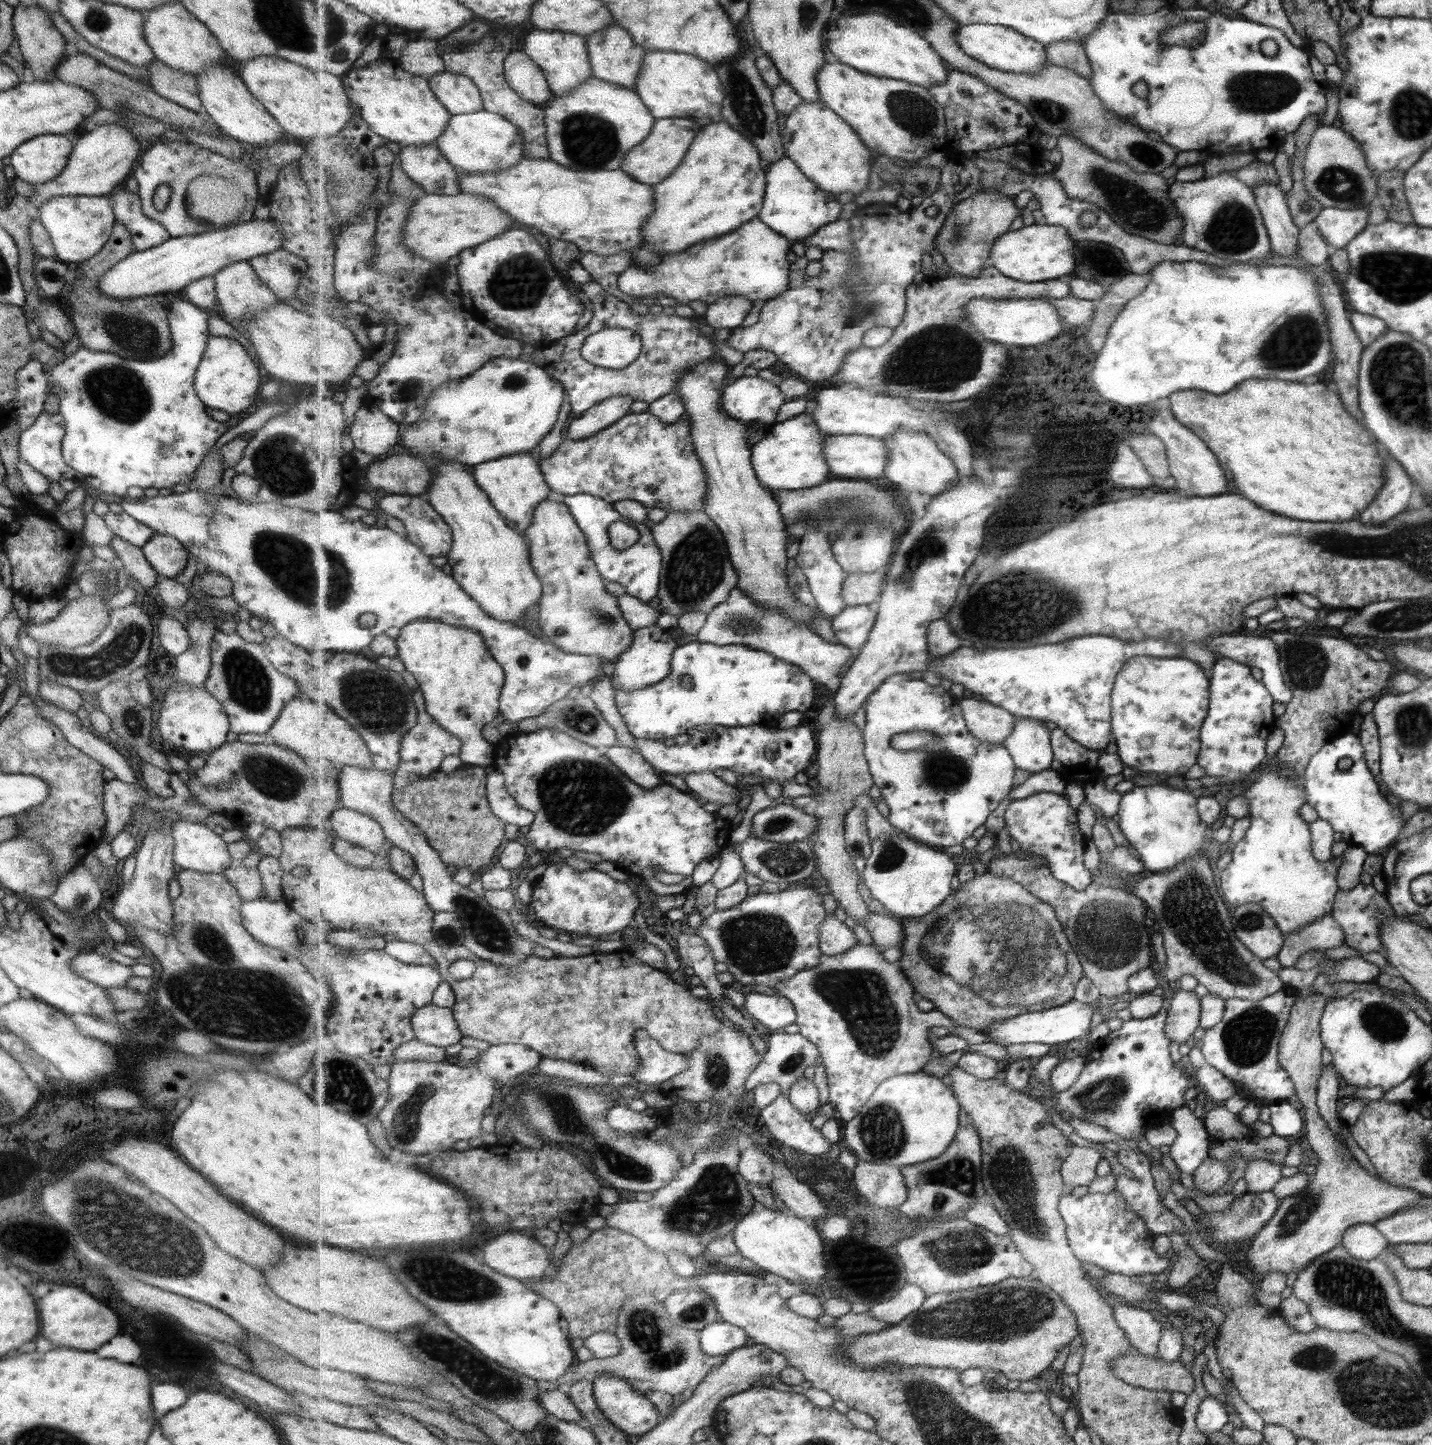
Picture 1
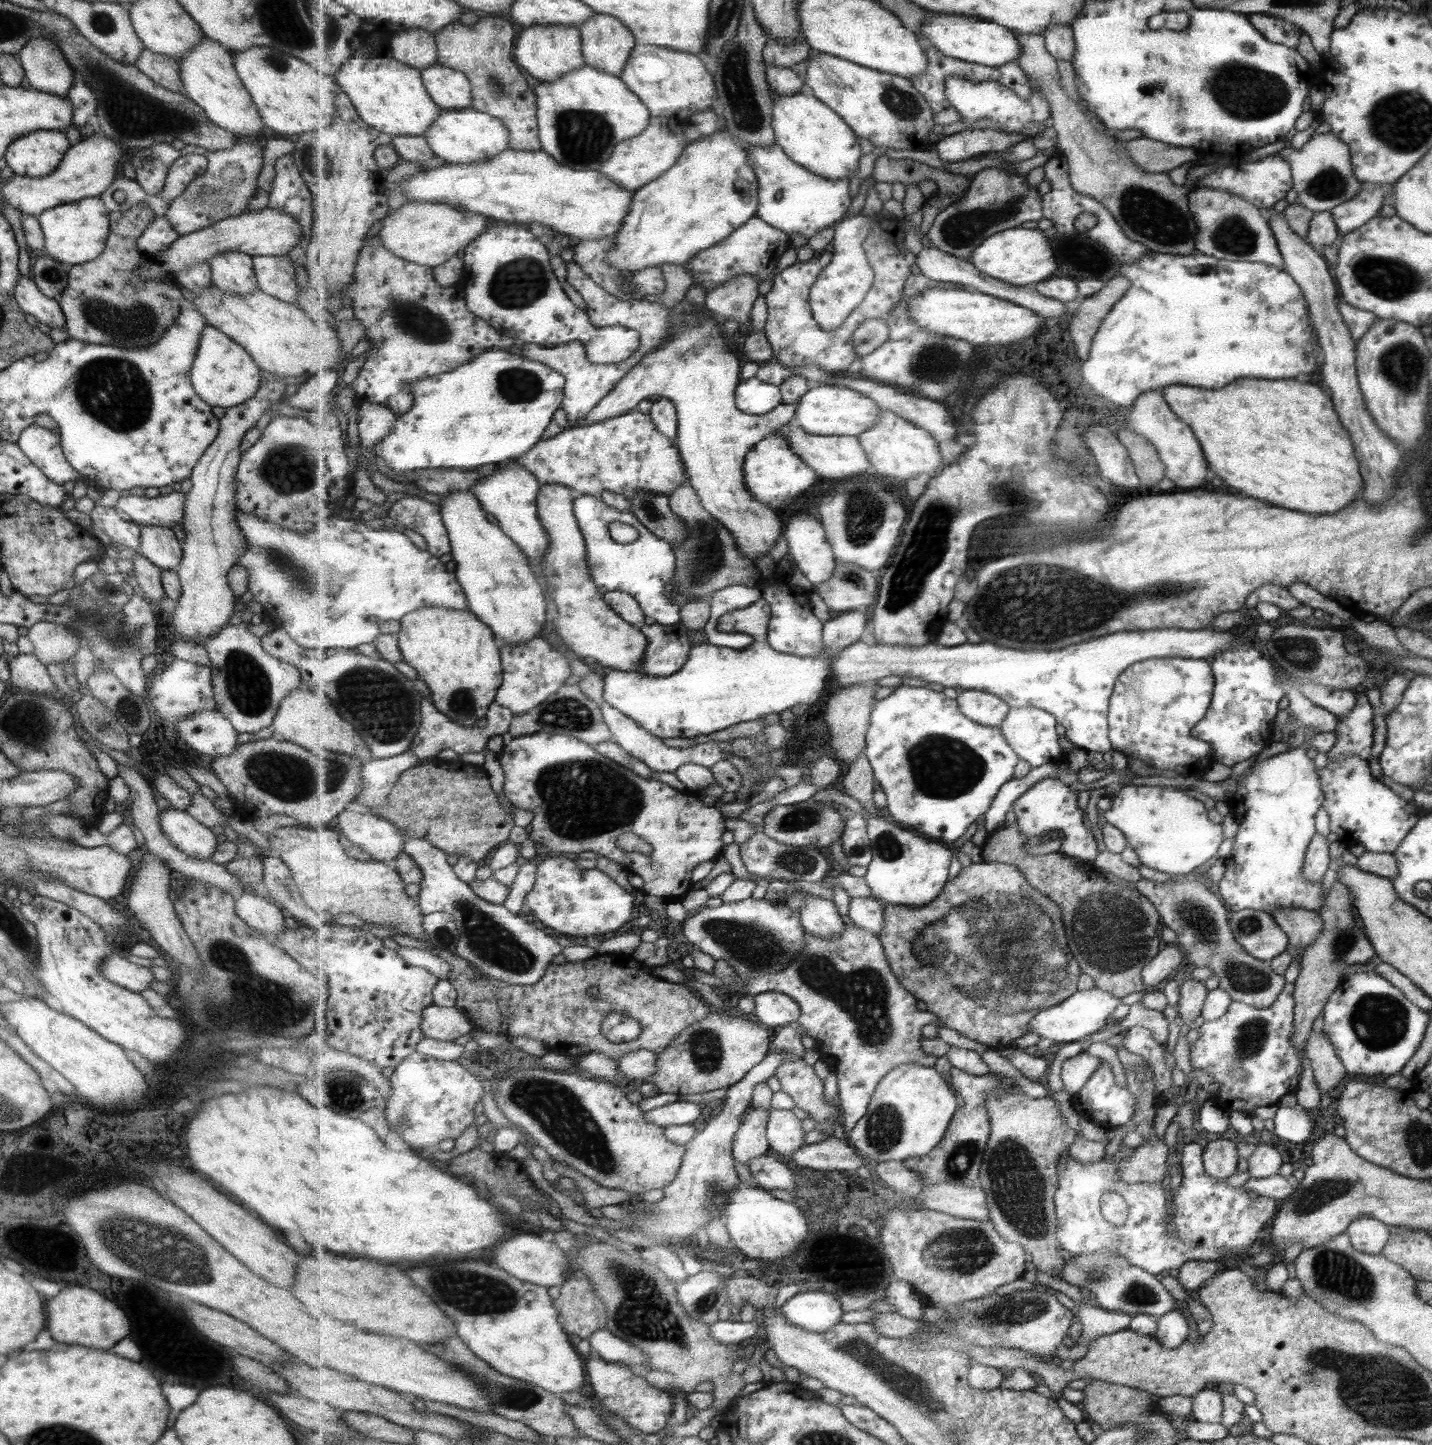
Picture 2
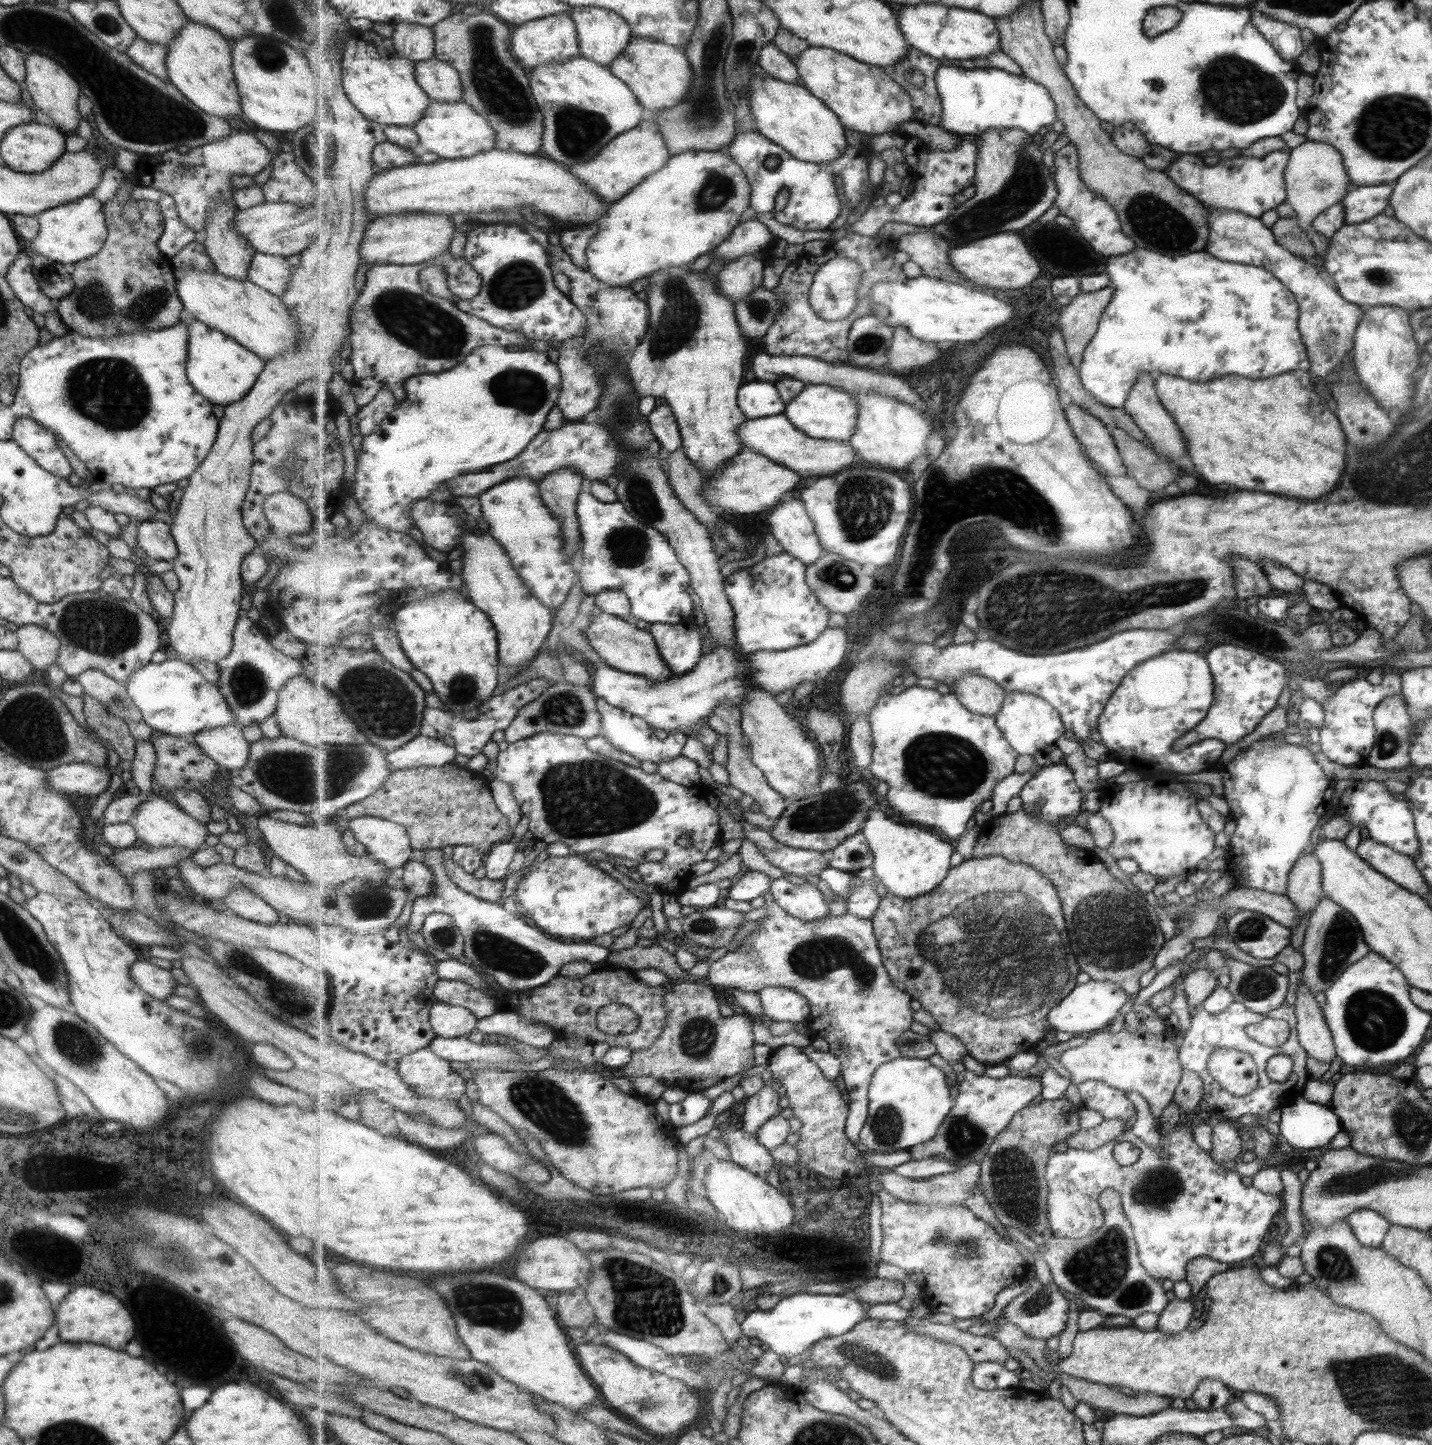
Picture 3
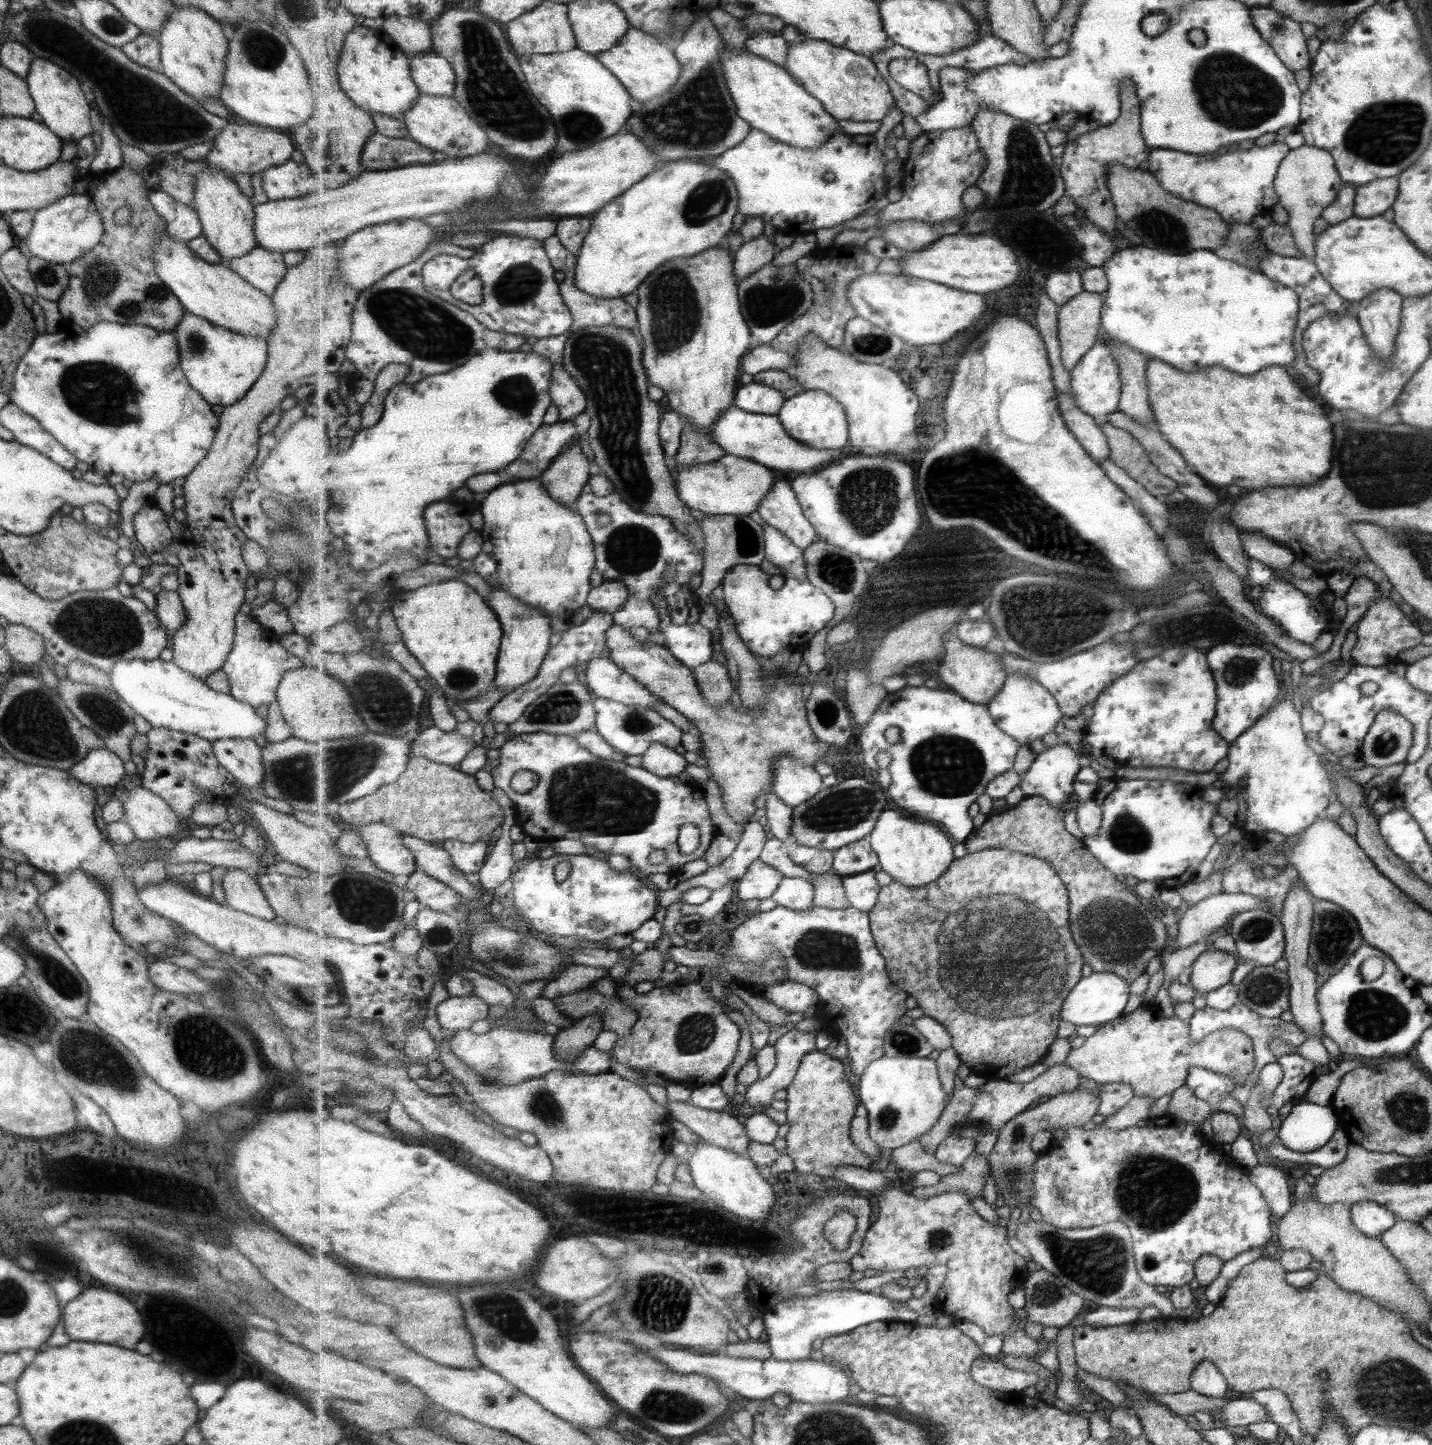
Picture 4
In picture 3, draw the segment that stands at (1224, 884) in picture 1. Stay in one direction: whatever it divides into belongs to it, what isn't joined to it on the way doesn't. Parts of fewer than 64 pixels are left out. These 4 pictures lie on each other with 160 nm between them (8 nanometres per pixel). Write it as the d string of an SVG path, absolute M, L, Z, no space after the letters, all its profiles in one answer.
M1281 732L1260 738L1251 746L1240 750L1227 765L1221 769L1223 780L1222 798L1228 804L1229 815L1235 822L1235 829L1227 846L1227 877L1234 877L1232 888L1252 888L1271 894L1286 895L1288 874L1294 868L1301 853L1311 844L1311 832L1320 820L1319 816L1327 810L1333 786L1323 776L1321 768L1315 764L1313 752L1309 748L1283 744Z

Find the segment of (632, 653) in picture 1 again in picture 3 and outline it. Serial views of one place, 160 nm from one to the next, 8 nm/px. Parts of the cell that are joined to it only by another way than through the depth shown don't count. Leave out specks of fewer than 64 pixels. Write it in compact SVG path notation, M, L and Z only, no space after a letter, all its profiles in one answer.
M689 624L684 627L652 627L650 633L658 643L658 649L674 676L687 674L702 659L703 636Z

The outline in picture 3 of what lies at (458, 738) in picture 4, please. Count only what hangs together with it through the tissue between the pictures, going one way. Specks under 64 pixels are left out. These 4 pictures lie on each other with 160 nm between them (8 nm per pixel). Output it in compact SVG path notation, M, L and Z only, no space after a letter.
M421 734L393 752L386 754L391 772L420 767L443 767L460 761L456 746L447 746L445 742Z

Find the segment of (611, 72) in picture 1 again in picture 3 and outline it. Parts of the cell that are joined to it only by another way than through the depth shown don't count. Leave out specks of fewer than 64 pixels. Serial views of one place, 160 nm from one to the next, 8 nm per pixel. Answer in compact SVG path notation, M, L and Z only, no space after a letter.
M577 7L571 16L579 33L581 55L603 66L614 64L634 37L630 23L613 10Z

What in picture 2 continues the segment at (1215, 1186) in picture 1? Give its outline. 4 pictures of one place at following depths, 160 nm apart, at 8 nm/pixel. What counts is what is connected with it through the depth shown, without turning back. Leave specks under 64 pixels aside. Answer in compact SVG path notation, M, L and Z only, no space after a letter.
M1217 1137L1209 1141L1202 1152L1202 1165L1205 1173L1211 1178L1223 1181L1236 1172L1238 1151L1235 1150L1235 1141L1227 1137Z

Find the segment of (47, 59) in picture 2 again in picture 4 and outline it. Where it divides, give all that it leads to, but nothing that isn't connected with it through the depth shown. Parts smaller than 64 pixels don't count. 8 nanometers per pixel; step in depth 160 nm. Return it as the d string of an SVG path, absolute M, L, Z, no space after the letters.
M34 57L24 79L35 107L34 111L41 116L41 122L63 140L63 143L75 143L77 139L93 132L89 121L92 103L88 103L84 97L84 92L79 87L80 82L64 68Z

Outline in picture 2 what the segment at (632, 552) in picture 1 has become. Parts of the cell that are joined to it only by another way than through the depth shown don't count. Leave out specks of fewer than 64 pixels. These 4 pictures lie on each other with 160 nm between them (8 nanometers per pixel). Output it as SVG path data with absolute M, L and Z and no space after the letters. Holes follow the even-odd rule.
M581 495L574 500L574 510L578 518L581 530L583 531L588 546L588 558L590 562L590 571L594 576L594 581L599 586L604 586L607 591L620 590L633 595L643 607L646 616L653 618L655 622L662 625L674 625L681 622L681 609L677 603L665 596L668 589L673 588L673 592L678 595L680 592L674 586L674 574L676 571L676 556L670 542L664 538L659 538L653 534L632 512L622 512L614 507L608 506L602 498ZM615 521L626 522L640 530L641 536L637 541L631 544L617 542L612 537L611 524Z

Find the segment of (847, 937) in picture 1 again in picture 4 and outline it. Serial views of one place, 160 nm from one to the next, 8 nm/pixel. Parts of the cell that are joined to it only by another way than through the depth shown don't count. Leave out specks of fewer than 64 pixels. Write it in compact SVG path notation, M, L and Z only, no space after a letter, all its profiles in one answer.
M785 877L772 896L777 905L791 910L809 910L814 906L816 886L803 878Z

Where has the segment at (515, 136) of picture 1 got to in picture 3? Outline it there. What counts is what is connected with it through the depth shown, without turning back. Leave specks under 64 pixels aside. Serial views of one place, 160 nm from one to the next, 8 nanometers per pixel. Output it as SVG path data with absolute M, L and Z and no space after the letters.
M432 101L426 116L414 126L420 138L421 150L439 154L441 158L469 158L496 148L498 134L492 124L469 103Z

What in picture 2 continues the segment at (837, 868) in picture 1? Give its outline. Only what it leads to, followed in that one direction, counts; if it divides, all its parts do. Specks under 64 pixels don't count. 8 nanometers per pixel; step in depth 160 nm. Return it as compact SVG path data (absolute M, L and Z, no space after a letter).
M877 681L862 682L861 684L852 684L851 686L837 690L835 696L829 699L828 709L825 712L825 723L829 727L831 735L830 744L832 754L844 766L851 766L858 760L863 751L867 749L867 733L869 733L871 718L873 716L873 707L877 701L873 699Z

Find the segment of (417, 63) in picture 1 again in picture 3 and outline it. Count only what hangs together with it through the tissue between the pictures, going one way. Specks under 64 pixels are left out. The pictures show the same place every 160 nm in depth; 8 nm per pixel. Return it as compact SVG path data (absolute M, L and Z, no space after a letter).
M404 22L394 26L392 40L403 58L415 63L436 56L436 38L434 31L427 26Z

